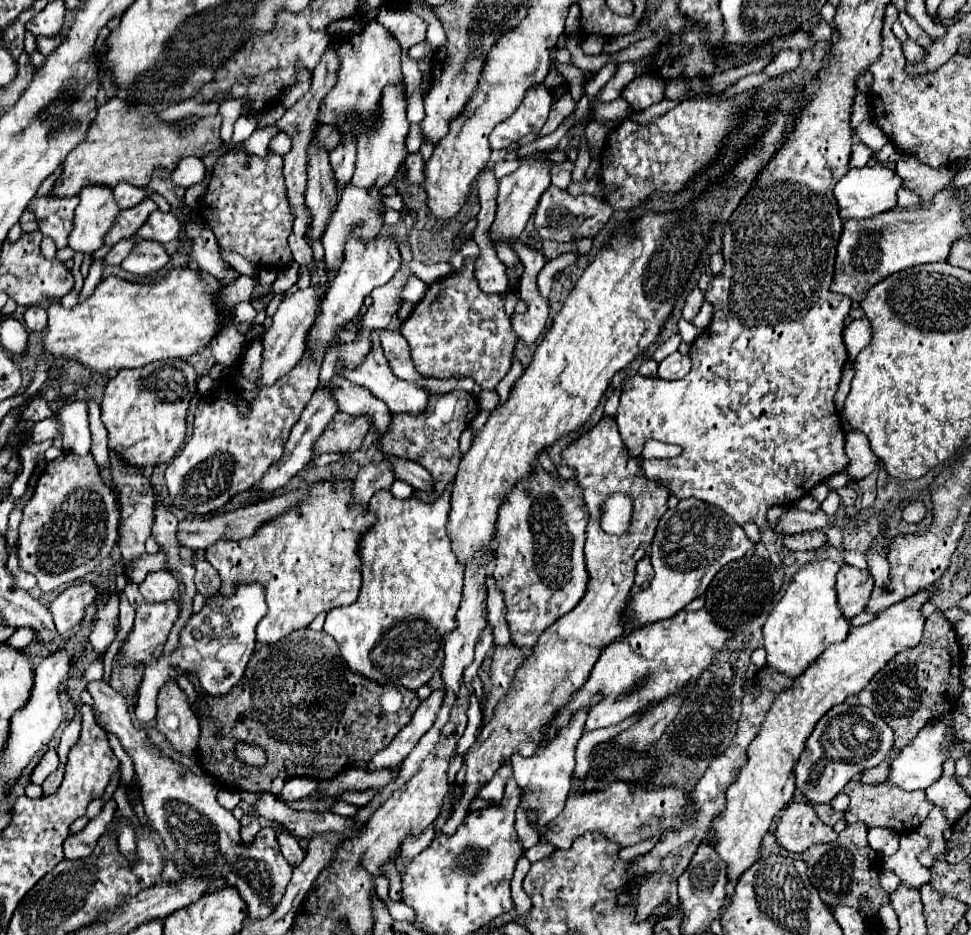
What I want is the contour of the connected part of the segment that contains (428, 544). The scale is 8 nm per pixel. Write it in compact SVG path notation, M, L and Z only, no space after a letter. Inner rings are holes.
M450 488L444 492L444 496L440 496L436 502L432 504L424 504L416 498L406 498L406 500L398 500L394 498L388 490L376 492L368 504L368 510L376 516L376 524L374 528L370 528L370 532L362 538L362 548L360 548L360 556L362 556L362 588L358 594L358 600L346 608L334 608L326 614L326 622L324 622L324 632L330 634L336 642L338 648L342 652L342 658L346 660L348 668L360 676L366 676L378 684L398 684L410 690L418 690L420 686L428 684L434 678L434 672L442 666L442 640L448 632L452 632L456 628L456 612L462 600L462 576L464 576L464 568L458 564L456 554L450 548L450 540L446 536L446 522L448 522L448 512L450 512Z

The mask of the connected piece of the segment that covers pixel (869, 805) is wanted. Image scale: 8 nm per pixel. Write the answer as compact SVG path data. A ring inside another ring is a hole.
M850 780L850 784L846 784L844 792L850 796L850 806L848 806L846 816L844 816L844 820L848 824L864 822L870 828L884 826L884 828L892 828L892 830L904 834L904 832L914 832L922 824L922 820L928 816L928 812L932 810L932 806L922 790L906 792L890 782L870 786L870 784L864 784L860 780Z

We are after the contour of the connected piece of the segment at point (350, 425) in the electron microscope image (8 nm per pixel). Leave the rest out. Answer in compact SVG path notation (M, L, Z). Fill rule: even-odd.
M338 412L334 420L326 426L326 432L316 440L314 456L326 454L326 452L356 452L362 446L362 440L370 428L370 420L360 416L346 416L344 412Z

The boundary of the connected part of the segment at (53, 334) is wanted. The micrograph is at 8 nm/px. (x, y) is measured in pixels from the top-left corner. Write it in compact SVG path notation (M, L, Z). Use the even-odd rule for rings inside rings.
M170 270L170 274L156 284L130 284L118 276L106 276L86 302L72 308L64 308L60 302L52 302L48 306L48 328L42 336L42 348L54 358L76 360L98 374L106 374L108 370L140 368L166 358L184 360L216 336L218 308L214 304L214 296L218 288L222 288L222 284L216 278L206 272L192 270Z

